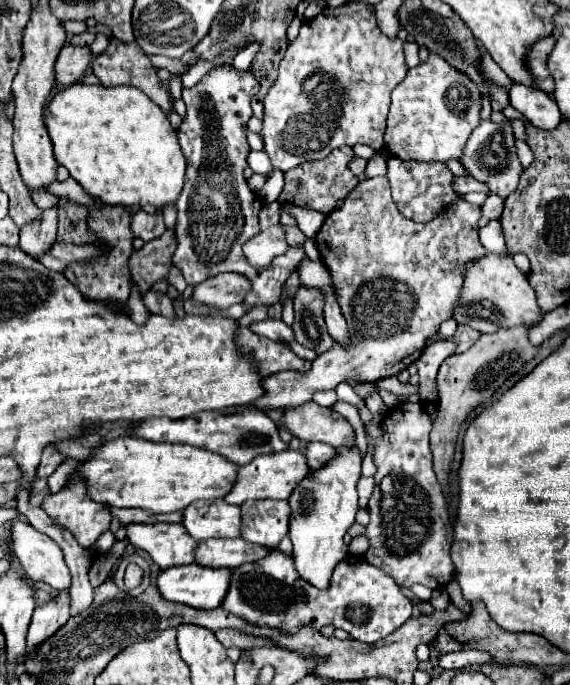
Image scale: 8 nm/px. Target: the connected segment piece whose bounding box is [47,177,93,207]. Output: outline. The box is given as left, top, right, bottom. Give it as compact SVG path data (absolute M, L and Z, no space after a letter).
M71 177L64 182L53 182L51 185L49 185L47 191L57 195L60 198L65 197L87 207L91 207L91 205L93 205L93 197L88 195Z

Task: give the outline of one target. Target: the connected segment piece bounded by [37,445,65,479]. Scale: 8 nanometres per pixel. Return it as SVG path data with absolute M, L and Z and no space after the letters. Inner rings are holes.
M45 447L43 449L43 455L41 455L41 463L39 463L39 467L37 467L37 477L41 477L41 479L47 479L59 465L61 465L61 461L64 461L65 457L61 457L57 451L55 451L55 447Z

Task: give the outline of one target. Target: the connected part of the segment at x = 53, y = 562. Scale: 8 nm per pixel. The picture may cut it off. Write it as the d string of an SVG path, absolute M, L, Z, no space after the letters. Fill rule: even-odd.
M19 519L11 525L11 557L19 561L25 577L31 581L49 583L53 589L67 589L71 585L69 567L59 545Z

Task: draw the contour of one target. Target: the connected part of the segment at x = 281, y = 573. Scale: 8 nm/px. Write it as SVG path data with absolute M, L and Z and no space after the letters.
M271 549L269 555L257 563L243 563L231 569L231 585L221 607L251 625L271 627L287 635L295 635L303 627L321 629L333 625L363 643L375 643L387 637L399 629L413 611L411 601L389 575L369 567L369 563L363 563L355 555L337 563L329 589L317 589L301 579L293 557L279 549Z

